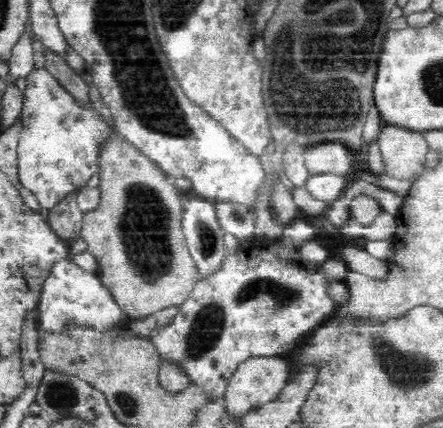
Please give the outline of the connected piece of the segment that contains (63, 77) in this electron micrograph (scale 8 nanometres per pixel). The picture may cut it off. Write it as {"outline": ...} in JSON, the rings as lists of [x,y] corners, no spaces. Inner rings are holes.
{"outline":[[[43,48],[43,56],[45,56],[45,64],[49,72],[67,89],[71,91],[77,98],[89,101],[88,95],[89,87],[81,79],[81,74],[77,74],[71,66],[67,63],[65,56],[53,51],[53,49]]]}

